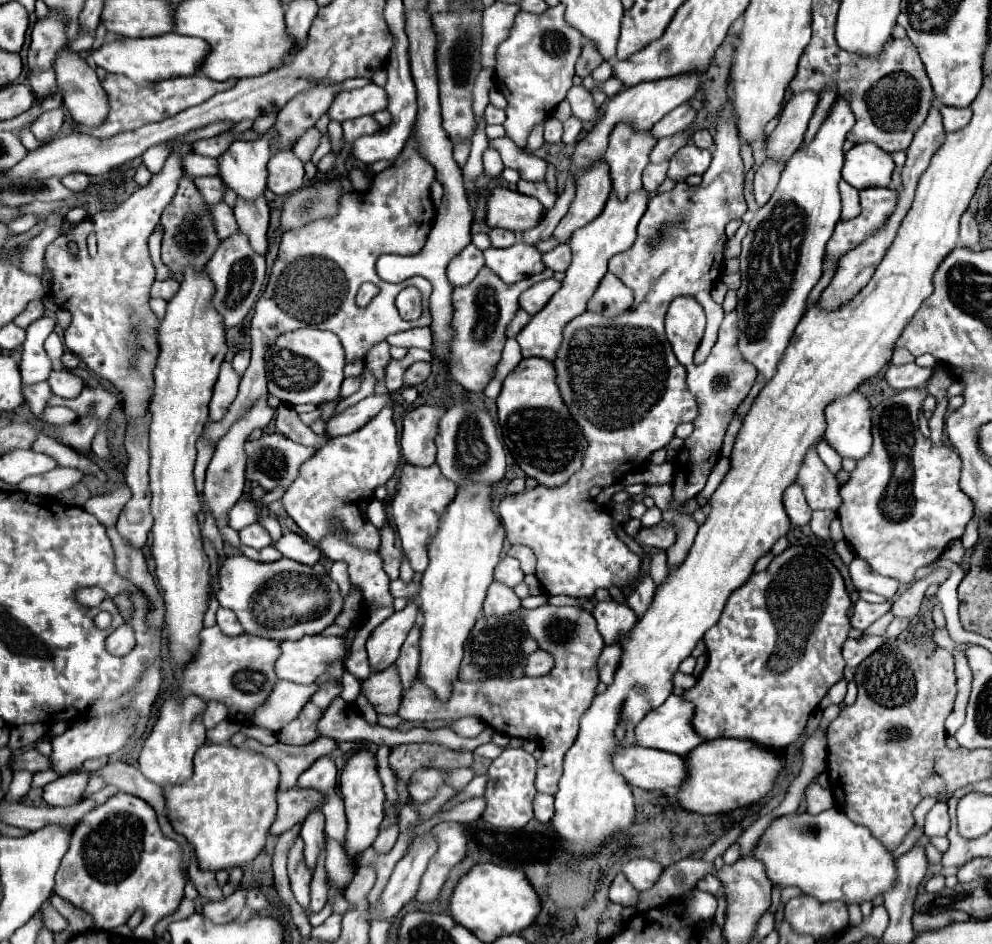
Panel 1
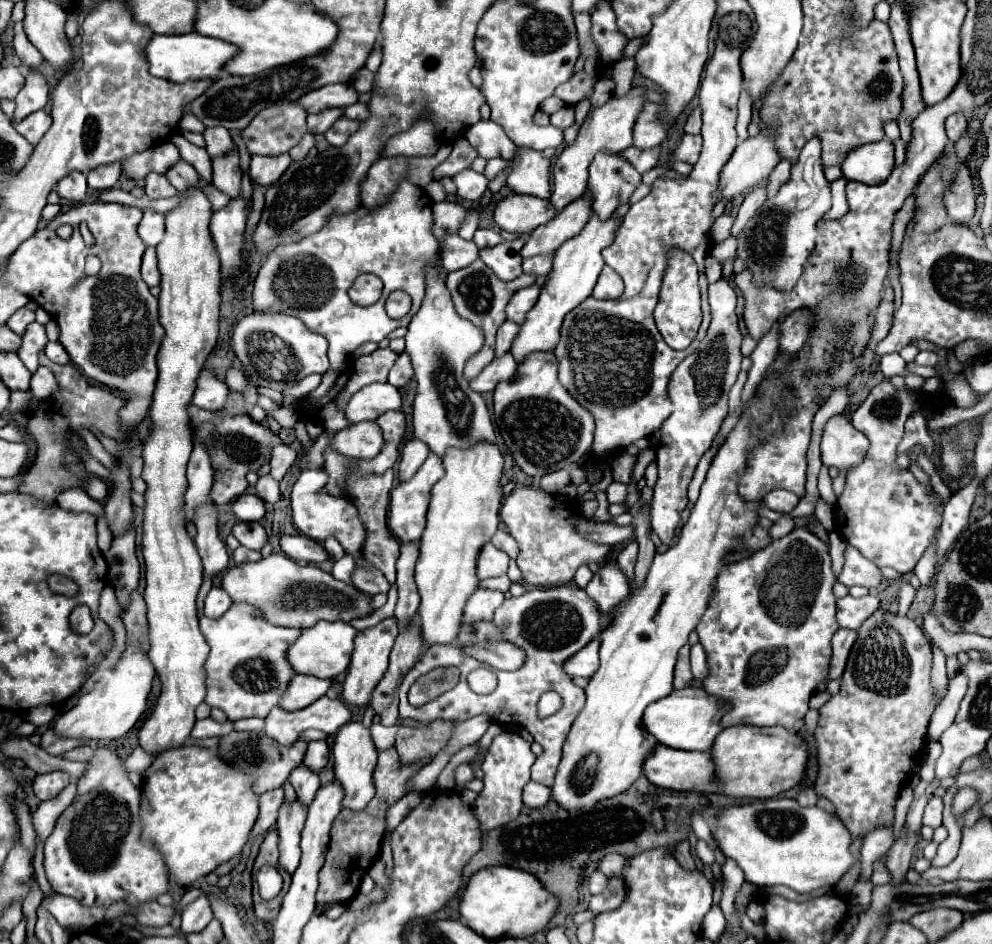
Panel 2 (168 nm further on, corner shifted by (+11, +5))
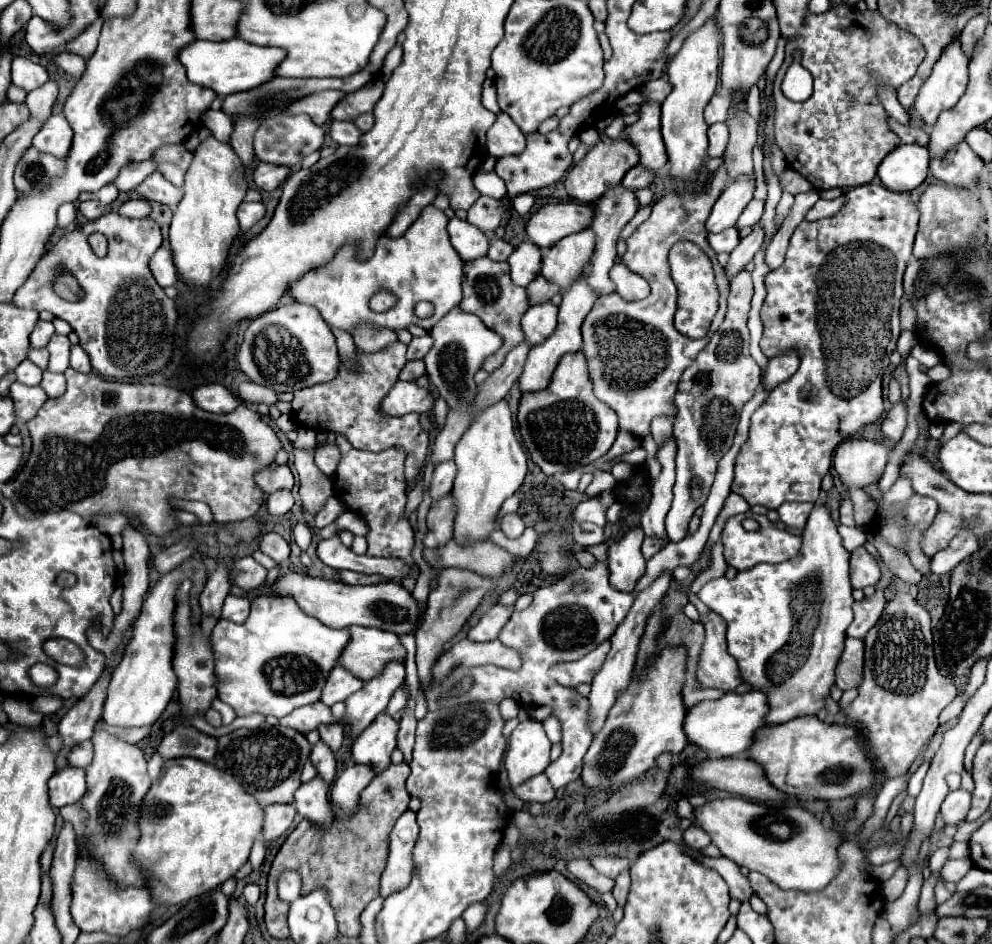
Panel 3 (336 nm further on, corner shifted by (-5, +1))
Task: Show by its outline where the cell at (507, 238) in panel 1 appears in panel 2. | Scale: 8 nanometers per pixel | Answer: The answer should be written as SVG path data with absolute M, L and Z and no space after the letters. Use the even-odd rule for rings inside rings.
M478 229L476 235L474 235L474 243L478 245L478 249L484 249L484 247L494 247L502 241L500 233L496 229Z

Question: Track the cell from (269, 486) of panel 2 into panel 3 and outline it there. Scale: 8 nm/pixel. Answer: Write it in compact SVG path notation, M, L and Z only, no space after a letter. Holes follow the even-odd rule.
M270 465L256 475L256 481L266 495L294 487L294 475L288 465Z

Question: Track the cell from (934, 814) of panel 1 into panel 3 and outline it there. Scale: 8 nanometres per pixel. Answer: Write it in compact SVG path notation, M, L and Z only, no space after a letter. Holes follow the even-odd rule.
M958 789L958 791L950 791L940 807L940 815L944 825L958 825L964 821L966 813L970 809L970 793Z

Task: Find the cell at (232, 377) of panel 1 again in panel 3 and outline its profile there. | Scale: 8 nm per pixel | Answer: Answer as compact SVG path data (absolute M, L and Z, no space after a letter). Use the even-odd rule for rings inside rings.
M206 383L194 389L194 403L208 413L232 413L240 405L238 397L220 383Z

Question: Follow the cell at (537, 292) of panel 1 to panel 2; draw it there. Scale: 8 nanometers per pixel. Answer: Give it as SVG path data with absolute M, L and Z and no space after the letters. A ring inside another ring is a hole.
M530 285L530 287L520 289L518 293L514 293L510 303L508 303L508 307L506 307L506 319L514 321L516 325L522 325L526 321L526 313L538 301L538 293L540 293L538 285Z

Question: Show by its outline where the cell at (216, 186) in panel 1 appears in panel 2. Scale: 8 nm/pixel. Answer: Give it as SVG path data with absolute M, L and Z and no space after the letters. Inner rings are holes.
M178 161L176 165L172 165L172 169L168 169L168 173L164 173L166 177L168 177L168 181L178 189L178 191L184 191L184 189L188 189L190 185L198 185L198 173L196 173L196 169L190 165L190 163L186 163L186 161Z

